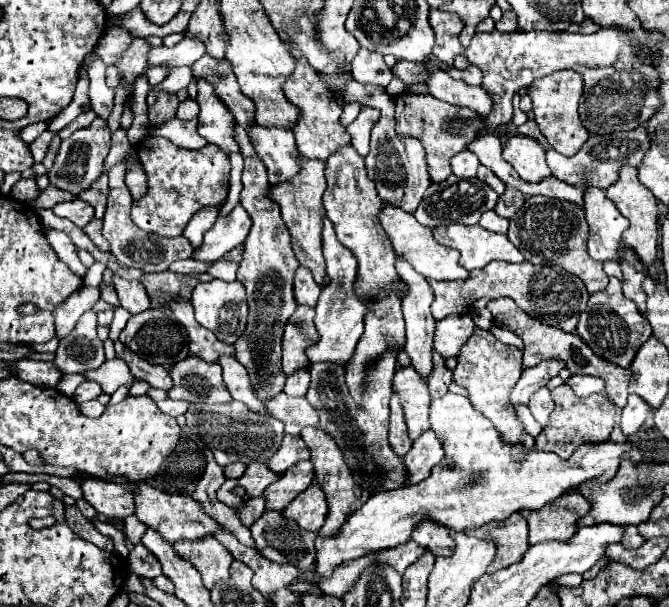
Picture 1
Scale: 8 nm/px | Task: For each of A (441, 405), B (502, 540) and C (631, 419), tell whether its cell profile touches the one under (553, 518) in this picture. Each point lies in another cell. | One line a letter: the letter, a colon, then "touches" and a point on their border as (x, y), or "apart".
A: touches (542, 505)
B: touches (528, 527)
C: apart

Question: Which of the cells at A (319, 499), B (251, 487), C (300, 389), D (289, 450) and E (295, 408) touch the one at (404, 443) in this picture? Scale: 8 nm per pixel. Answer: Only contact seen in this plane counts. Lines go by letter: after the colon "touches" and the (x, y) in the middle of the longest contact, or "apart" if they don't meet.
A: apart
B: apart
C: apart
D: apart
E: apart

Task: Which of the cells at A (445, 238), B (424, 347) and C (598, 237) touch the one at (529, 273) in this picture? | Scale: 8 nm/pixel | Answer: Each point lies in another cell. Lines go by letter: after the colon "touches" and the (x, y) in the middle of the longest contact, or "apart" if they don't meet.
A: touches (497, 260)
B: touches (432, 301)
C: apart

